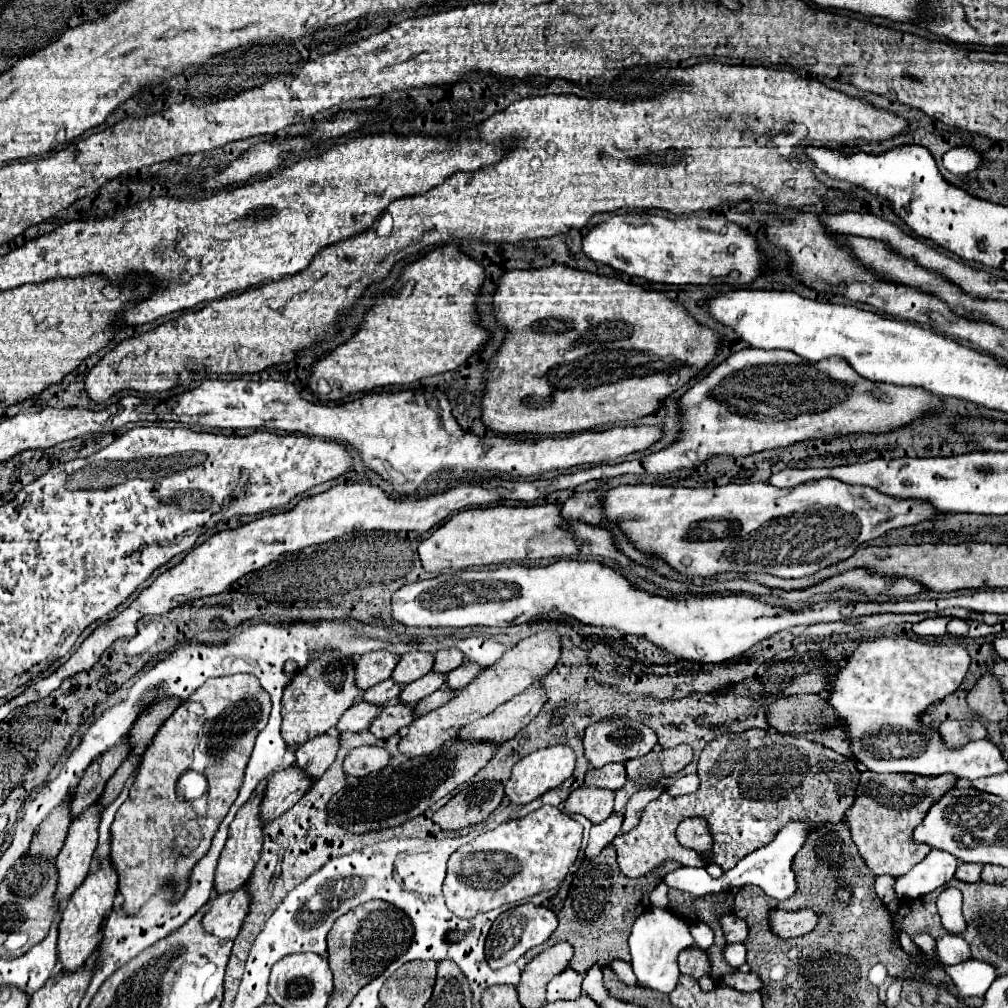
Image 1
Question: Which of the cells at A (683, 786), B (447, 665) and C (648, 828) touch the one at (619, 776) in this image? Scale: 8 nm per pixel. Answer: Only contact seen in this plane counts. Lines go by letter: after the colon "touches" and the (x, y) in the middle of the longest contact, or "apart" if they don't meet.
A: apart
B: apart
C: apart

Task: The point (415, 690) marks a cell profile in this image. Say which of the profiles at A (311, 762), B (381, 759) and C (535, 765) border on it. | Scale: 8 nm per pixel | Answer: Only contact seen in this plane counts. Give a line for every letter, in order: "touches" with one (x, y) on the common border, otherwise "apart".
A: apart
B: apart
C: apart

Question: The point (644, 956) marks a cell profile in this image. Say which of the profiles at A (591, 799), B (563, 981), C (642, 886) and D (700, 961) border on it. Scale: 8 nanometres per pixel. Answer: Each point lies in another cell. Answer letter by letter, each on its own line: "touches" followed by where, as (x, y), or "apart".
A: apart
B: apart
C: touches (630, 933)
D: touches (677, 959)

